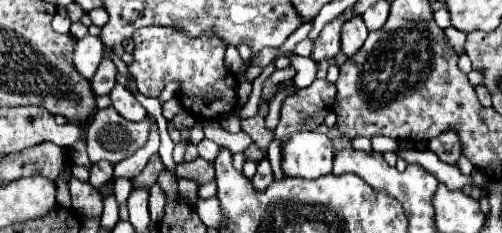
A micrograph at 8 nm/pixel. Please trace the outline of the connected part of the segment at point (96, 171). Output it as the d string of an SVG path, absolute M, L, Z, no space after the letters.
M108 162L92 164L92 168L90 168L90 184L96 186L96 188L100 188L102 184L106 184L112 178L112 172L114 172L114 168Z

